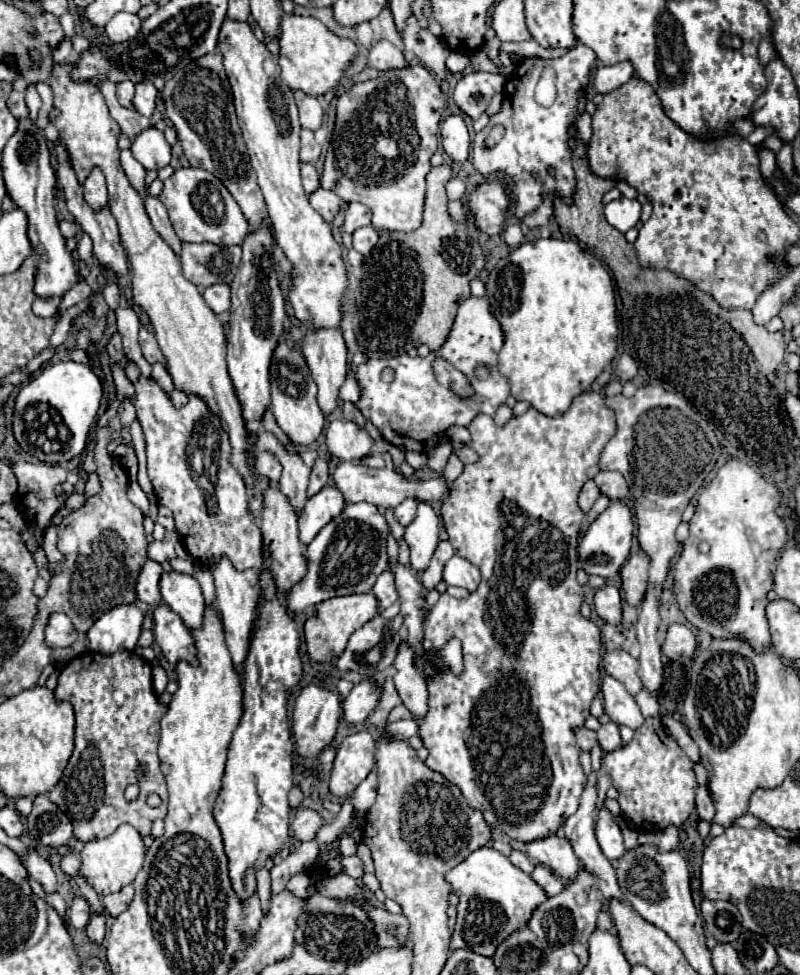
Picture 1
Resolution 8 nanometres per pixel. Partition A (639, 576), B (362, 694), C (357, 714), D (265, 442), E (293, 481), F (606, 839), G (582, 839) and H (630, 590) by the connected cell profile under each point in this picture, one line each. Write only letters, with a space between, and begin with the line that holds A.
A H
B C
D E
F
G

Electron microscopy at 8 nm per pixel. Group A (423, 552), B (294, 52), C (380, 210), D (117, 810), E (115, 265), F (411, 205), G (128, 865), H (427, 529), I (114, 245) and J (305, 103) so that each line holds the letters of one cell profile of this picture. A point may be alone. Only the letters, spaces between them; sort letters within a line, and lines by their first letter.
A H
B
C F
D
E I
G
J

